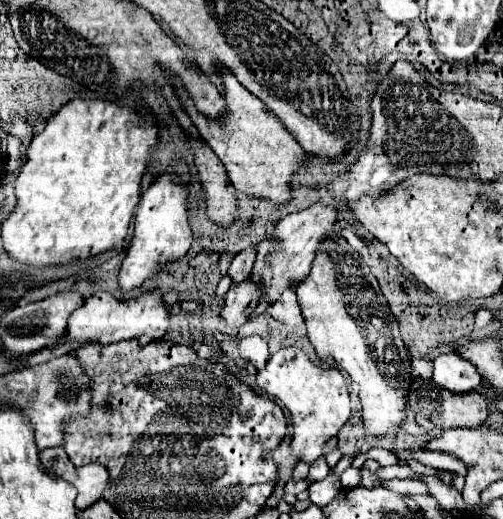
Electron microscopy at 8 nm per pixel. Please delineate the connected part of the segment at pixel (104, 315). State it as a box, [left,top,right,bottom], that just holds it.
[63,291,171,345]

